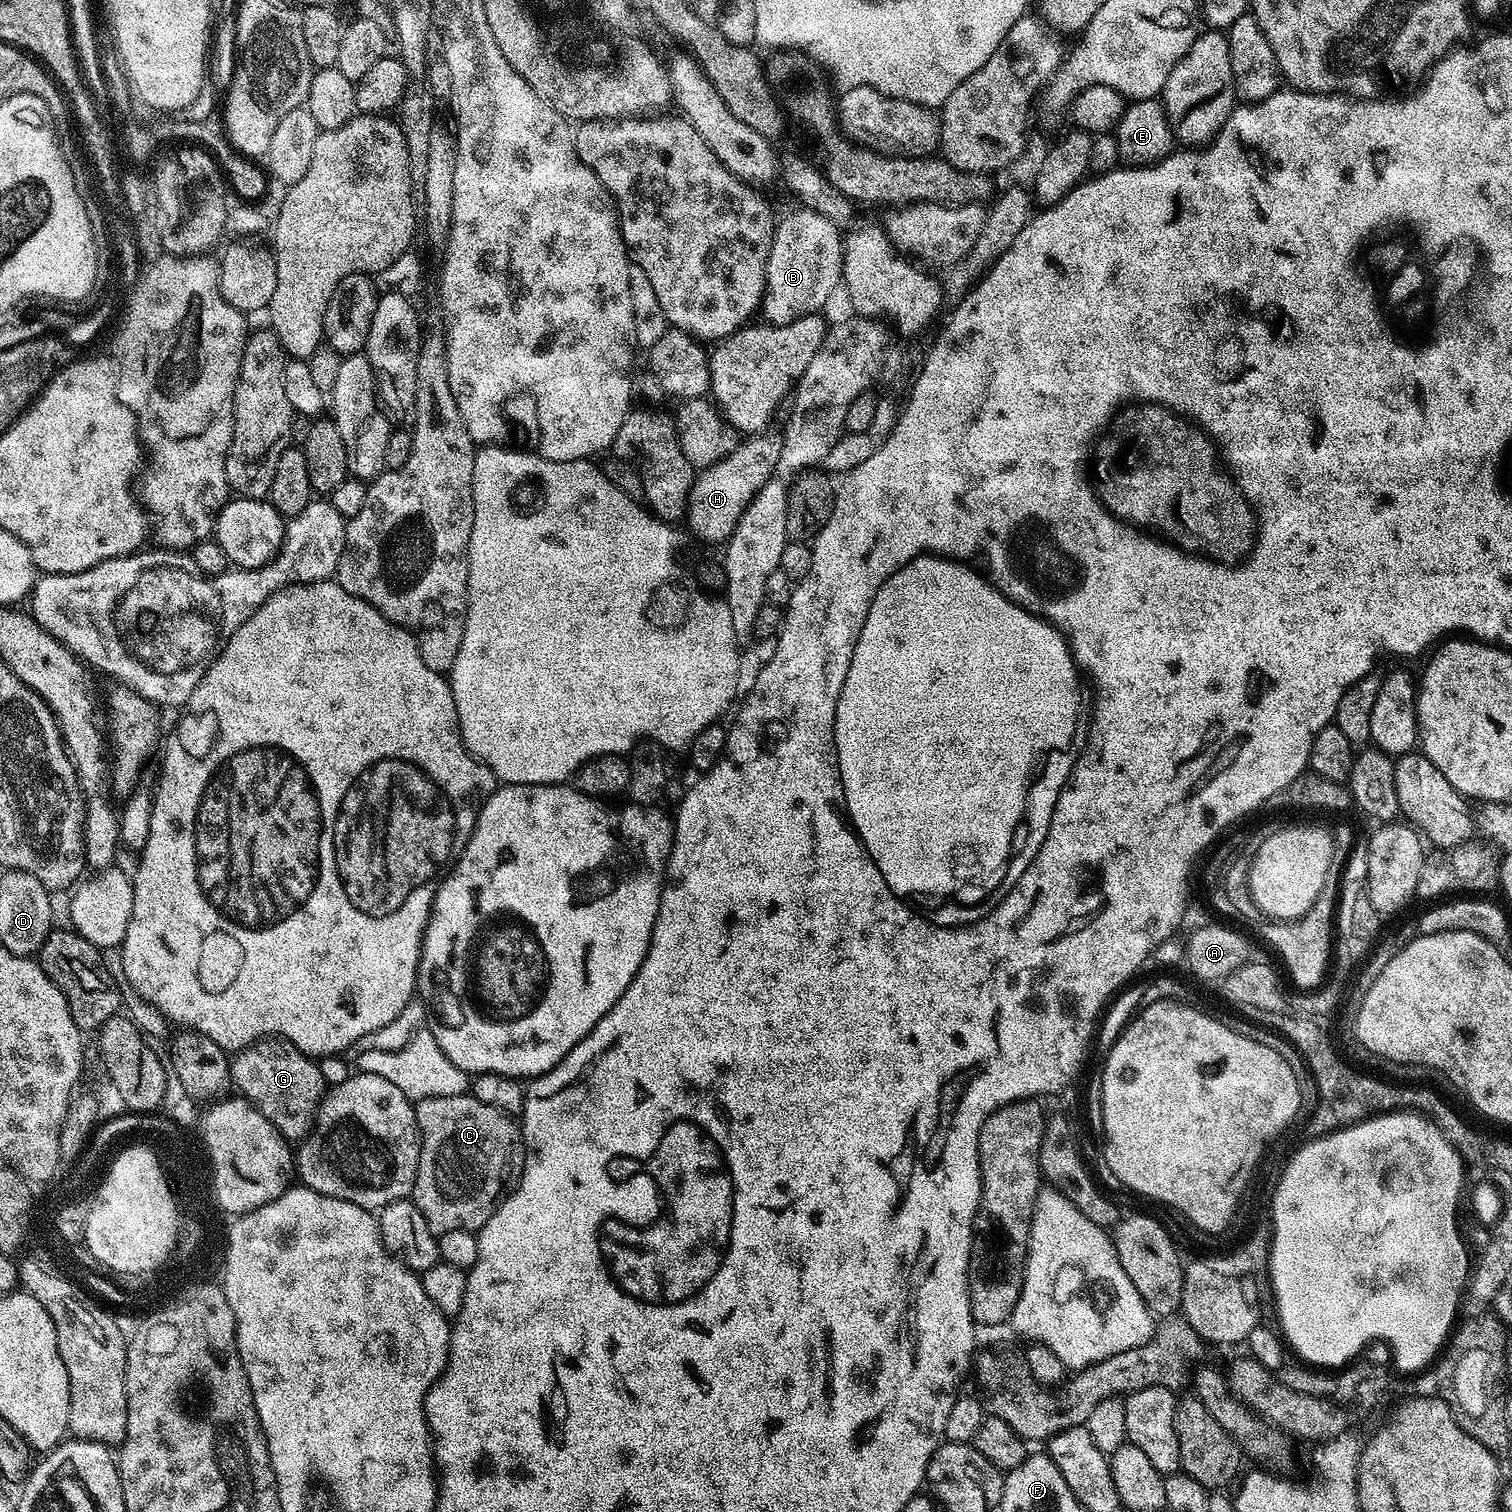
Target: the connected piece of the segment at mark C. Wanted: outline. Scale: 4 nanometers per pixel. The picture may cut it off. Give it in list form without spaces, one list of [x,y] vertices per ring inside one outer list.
[[[470,1094],[456,1097],[430,1097],[417,1100],[416,1128],[420,1131],[420,1157],[411,1201],[418,1206],[426,1226],[437,1234],[450,1230],[479,1233],[480,1227],[496,1212],[502,1197],[524,1173],[524,1133],[521,1125],[502,1110],[478,1102]]]

